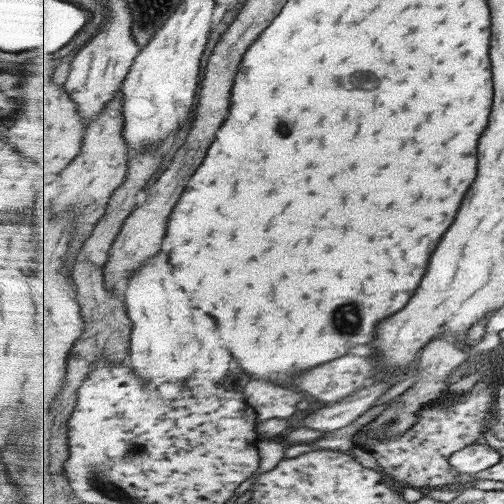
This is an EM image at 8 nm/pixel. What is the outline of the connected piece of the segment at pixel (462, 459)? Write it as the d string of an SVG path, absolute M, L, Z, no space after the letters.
M482 441L458 451L449 462L459 474L463 473L471 478L473 474L499 464L501 457L493 446Z

